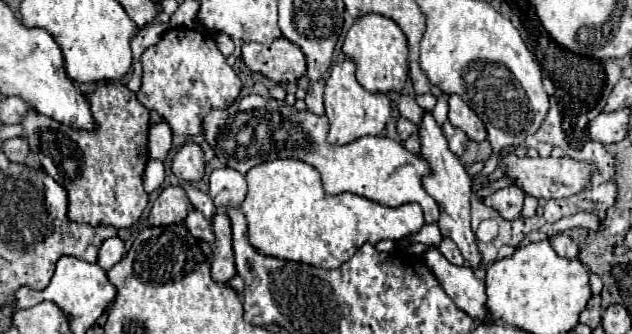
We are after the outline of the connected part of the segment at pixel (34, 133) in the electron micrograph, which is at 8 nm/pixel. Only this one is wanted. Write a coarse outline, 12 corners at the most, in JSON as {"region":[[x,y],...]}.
{"region":[[124,84],[88,94],[94,132],[30,110],[30,152],[82,224],[148,204],[148,110]]}

